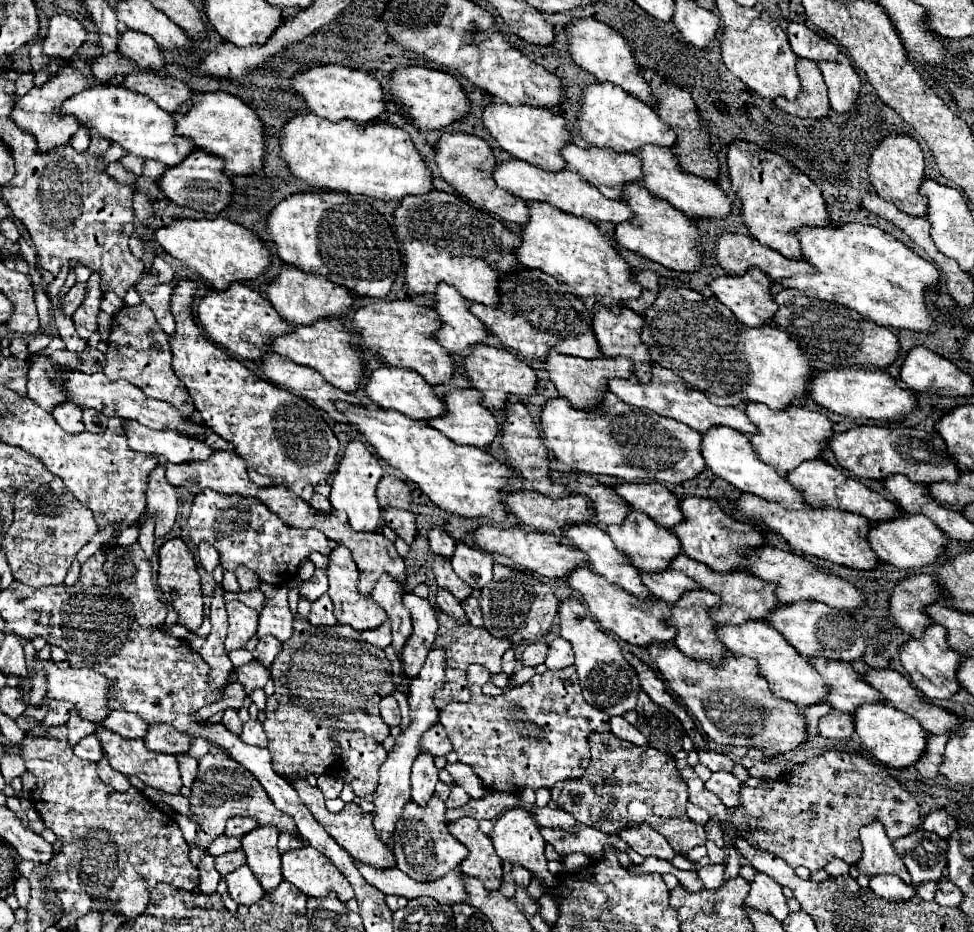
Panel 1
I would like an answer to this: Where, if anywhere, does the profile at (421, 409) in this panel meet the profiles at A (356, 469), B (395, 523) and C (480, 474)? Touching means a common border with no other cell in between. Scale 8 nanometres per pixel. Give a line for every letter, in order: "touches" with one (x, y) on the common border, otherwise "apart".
A: apart
B: apart
C: touches (404, 414)

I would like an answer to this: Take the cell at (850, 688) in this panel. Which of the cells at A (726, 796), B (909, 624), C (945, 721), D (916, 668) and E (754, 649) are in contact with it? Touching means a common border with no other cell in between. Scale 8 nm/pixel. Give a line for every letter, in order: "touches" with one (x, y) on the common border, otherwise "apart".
A: apart
B: apart
C: touches (872, 687)
D: apart
E: touches (820, 676)

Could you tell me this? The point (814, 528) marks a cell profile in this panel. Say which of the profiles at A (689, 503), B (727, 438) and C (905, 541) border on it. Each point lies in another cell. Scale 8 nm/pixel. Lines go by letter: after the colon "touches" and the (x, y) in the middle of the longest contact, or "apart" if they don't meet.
A: touches (752, 522)
B: touches (774, 501)
C: touches (869, 543)

